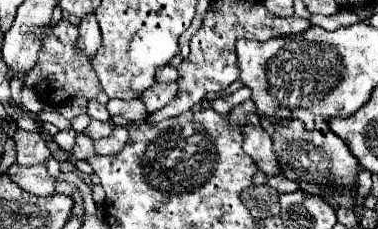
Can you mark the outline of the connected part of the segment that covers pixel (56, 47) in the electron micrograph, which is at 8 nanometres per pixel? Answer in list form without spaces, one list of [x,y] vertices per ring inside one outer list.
[[[62,19],[54,29],[46,27],[42,29],[42,51],[38,55],[38,61],[34,69],[26,75],[26,85],[34,91],[40,91],[38,95],[42,101],[50,105],[60,105],[68,101],[70,97],[86,97],[86,99],[98,99],[100,103],[108,103],[108,97],[88,61],[82,61],[82,57],[74,57],[74,45],[78,39],[78,29],[70,25],[68,19]]]

